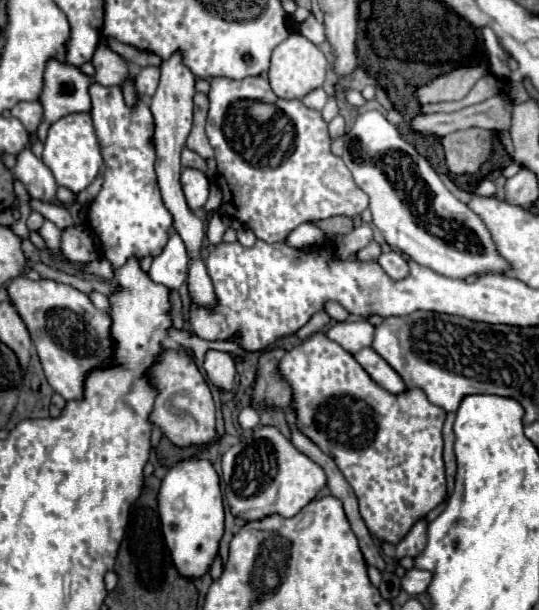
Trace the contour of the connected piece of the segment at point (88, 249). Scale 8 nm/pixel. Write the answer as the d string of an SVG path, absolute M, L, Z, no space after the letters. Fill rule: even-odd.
M83 226L65 228L61 232L61 252L71 262L91 262L91 260L99 258L97 240Z

